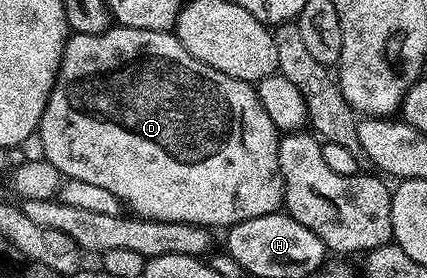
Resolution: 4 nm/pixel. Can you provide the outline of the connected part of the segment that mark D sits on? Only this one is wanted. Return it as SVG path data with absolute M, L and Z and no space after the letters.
M110 27L95 35L73 33L65 42L61 66L47 99L47 107L41 116L39 132L43 137L45 160L51 162L62 175L74 181L107 187L107 191L120 198L128 208L130 205L134 214L148 217L152 221L228 227L247 219L255 219L259 215L276 213L282 208L285 199L285 184L279 171L279 131L271 123L267 111L263 111L263 103L259 103L256 88L250 82L231 79L231 75L215 71L215 67L207 67L207 63L199 63L199 59L191 56L172 32Z

